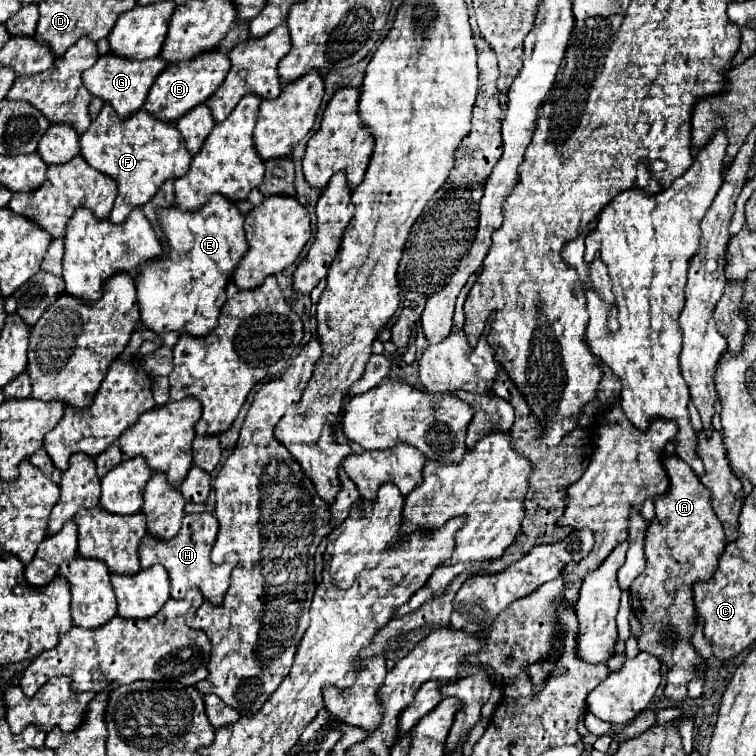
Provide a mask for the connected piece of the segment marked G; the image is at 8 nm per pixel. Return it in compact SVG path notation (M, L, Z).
M105 54L105 56L99 56L95 66L83 74L83 82L93 96L105 102L111 102L115 112L125 118L143 106L151 84L165 68L167 68L167 62L163 62L161 56L149 58L147 62L123 62L123 58L115 58L115 54Z

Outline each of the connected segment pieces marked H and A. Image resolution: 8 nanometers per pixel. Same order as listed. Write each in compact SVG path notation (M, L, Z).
M209 512L201 514L185 514L183 526L179 534L171 540L161 540L155 538L153 534L147 534L139 546L139 558L141 558L141 568L151 568L153 564L165 566L169 578L171 578L171 598L183 598L185 592L193 586L197 586L205 600L213 604L221 604L223 596L227 592L230 584L230 575L237 560L228 560L222 565L213 564L209 558L211 546L217 538L217 518Z
M677 456L663 458L663 464L669 474L669 492L655 498L655 518L645 534L647 568L633 580L629 592L633 614L643 626L639 650L667 664L663 696L671 706L679 706L687 698L689 682L709 674L707 660L691 646L691 634L695 634L697 622L691 586L697 580L709 580L713 576L727 542L723 526L709 504L709 490L699 482L693 470Z

